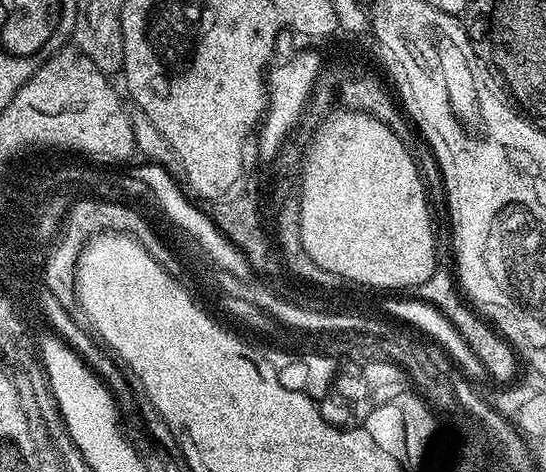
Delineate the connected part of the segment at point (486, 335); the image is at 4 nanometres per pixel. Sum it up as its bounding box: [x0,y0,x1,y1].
[418,266,517,382]

